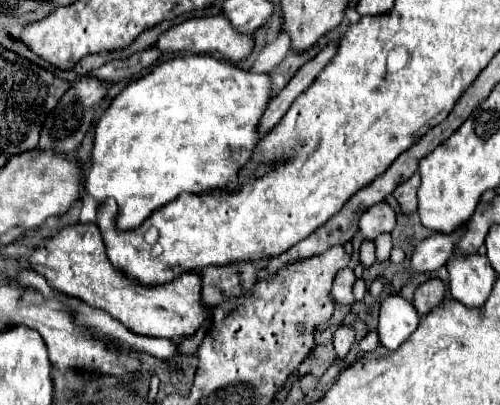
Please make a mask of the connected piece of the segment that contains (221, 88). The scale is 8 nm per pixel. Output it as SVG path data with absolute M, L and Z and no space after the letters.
M176 56L158 64L150 74L130 82L98 118L84 194L96 198L98 206L114 198L118 204L116 226L130 230L184 192L200 194L210 188L234 188L240 168L246 166L258 144L256 126L270 98L266 74L244 72L212 56Z

